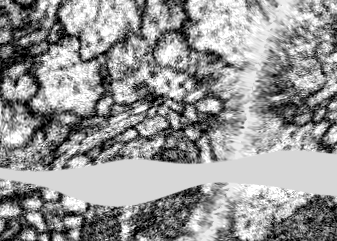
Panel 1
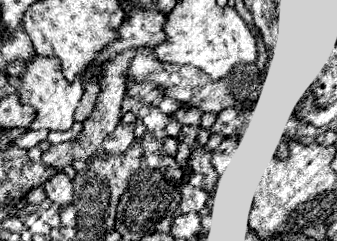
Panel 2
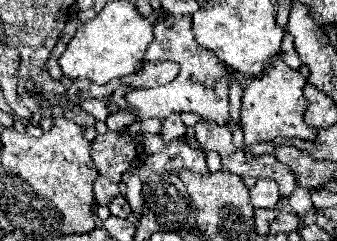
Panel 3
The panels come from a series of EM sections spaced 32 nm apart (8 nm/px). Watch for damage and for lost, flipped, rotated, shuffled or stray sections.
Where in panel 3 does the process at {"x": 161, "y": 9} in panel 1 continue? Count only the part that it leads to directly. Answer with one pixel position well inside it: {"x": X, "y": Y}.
{"x": 203, "y": 87}

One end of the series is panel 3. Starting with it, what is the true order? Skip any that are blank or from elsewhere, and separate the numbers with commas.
3, 1, 2

